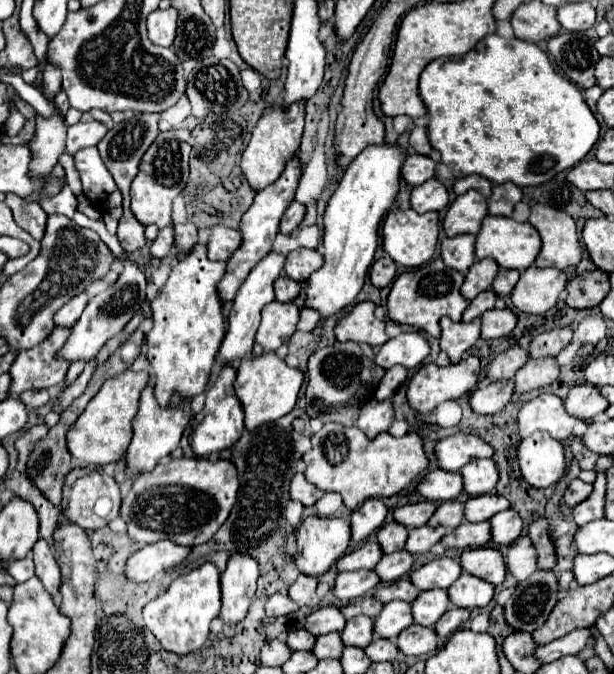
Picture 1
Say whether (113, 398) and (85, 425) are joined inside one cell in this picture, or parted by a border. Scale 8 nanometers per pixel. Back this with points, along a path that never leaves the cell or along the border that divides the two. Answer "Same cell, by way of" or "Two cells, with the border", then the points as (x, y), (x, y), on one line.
Same cell, by way of (101, 412)

